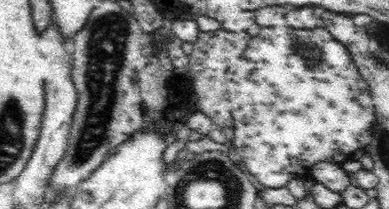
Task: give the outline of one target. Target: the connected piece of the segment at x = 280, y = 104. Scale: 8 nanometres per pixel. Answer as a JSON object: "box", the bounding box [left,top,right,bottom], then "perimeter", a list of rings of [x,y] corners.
{"box":[223,24,373,188],"perimeter":[[[287,24],[277,25],[277,27],[259,25],[259,33],[255,33],[255,37],[247,37],[247,45],[243,45],[243,49],[241,49],[241,59],[227,56],[227,65],[223,65],[223,97],[227,97],[228,108],[233,111],[233,117],[235,117],[235,127],[232,128],[234,136],[231,143],[238,155],[241,156],[241,162],[244,163],[246,169],[257,178],[260,184],[269,188],[285,188],[289,181],[305,180],[305,177],[309,177],[310,167],[315,162],[329,162],[341,166],[344,161],[351,159],[347,158],[349,153],[353,153],[355,149],[365,147],[369,143],[367,137],[369,137],[371,125],[367,125],[365,119],[373,119],[373,111],[369,107],[371,101],[369,101],[367,89],[369,89],[369,85],[365,80],[363,81],[363,76],[349,55],[349,51],[345,49],[345,45],[335,41],[327,33],[327,29],[323,29],[323,27],[295,29],[295,27]]]}

